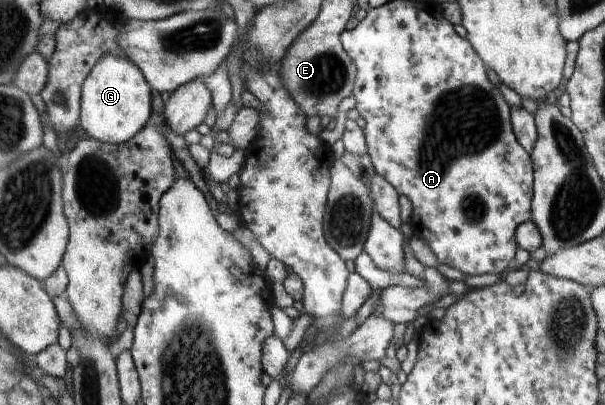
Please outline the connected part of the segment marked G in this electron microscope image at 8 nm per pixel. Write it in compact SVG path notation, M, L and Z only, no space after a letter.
M118 54L101 57L81 85L79 123L88 136L120 145L151 123L152 89L141 68Z

